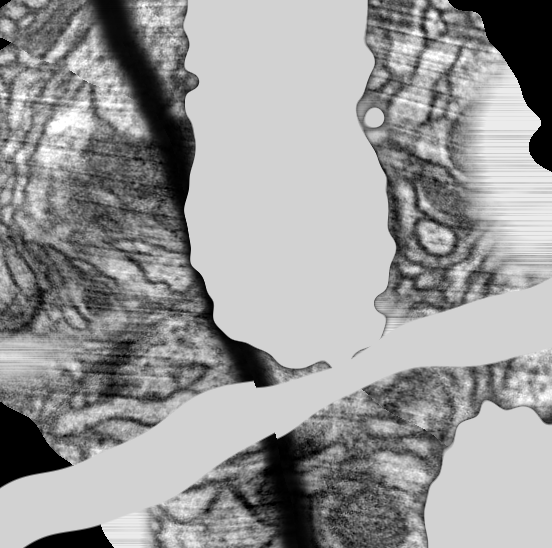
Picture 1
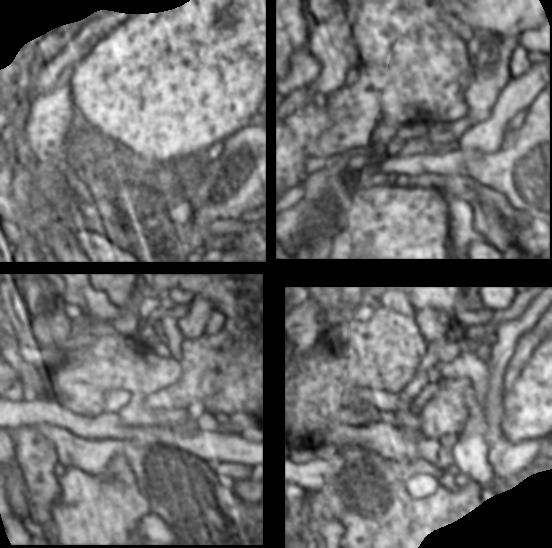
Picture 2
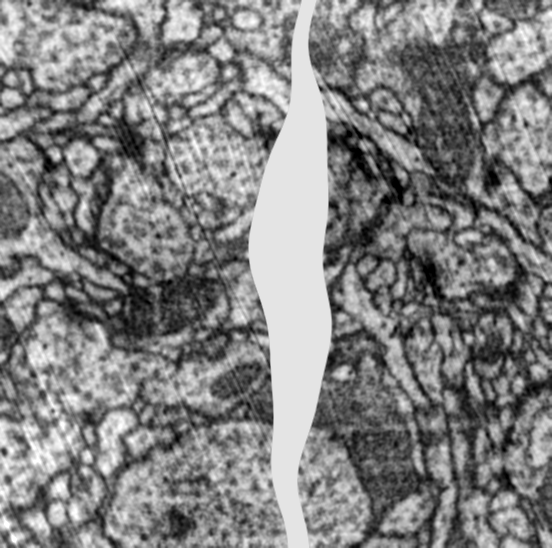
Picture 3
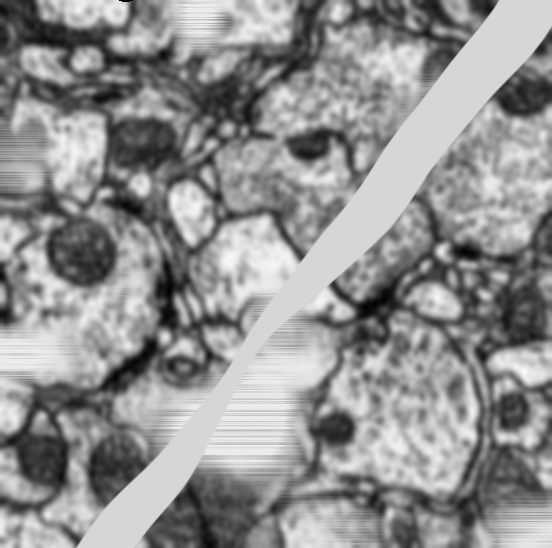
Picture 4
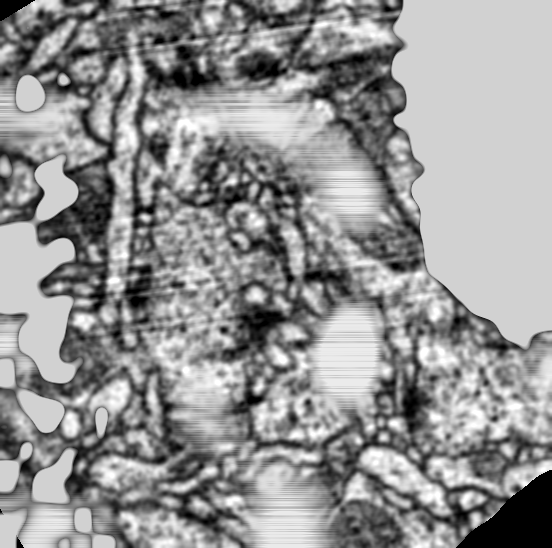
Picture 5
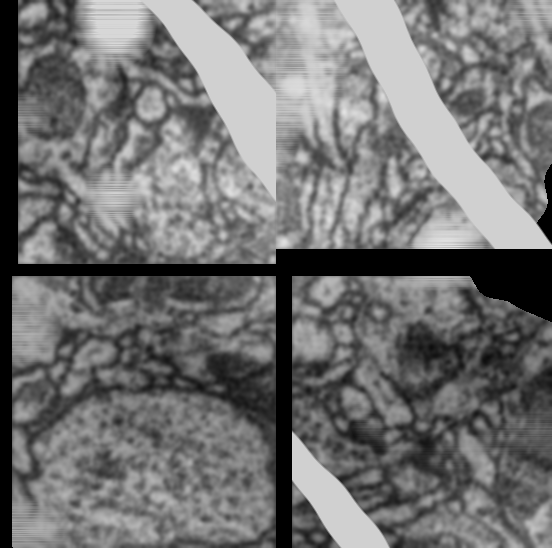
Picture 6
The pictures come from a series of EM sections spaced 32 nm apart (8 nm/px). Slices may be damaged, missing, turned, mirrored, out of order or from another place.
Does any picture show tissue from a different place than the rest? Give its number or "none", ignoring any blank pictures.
4

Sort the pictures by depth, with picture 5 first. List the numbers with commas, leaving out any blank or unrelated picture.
5, 1, 2, 3, 6

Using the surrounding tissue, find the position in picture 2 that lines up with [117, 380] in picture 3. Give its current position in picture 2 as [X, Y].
[350, 116]

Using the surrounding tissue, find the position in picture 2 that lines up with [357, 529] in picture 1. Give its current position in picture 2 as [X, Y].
[353, 493]

